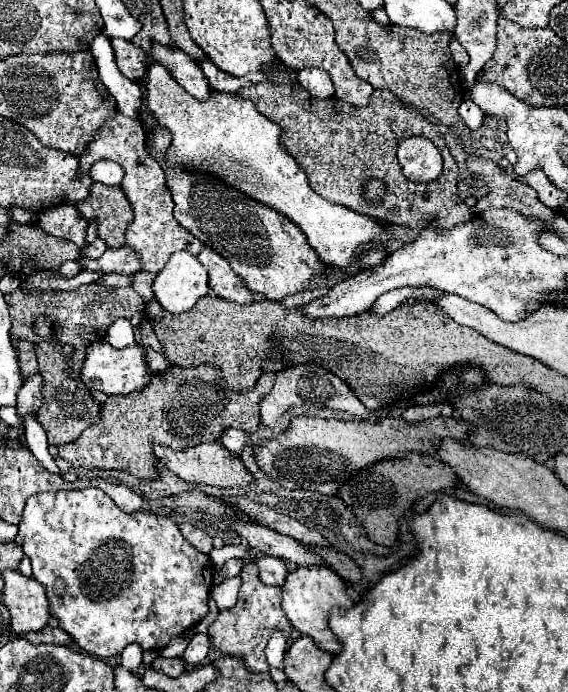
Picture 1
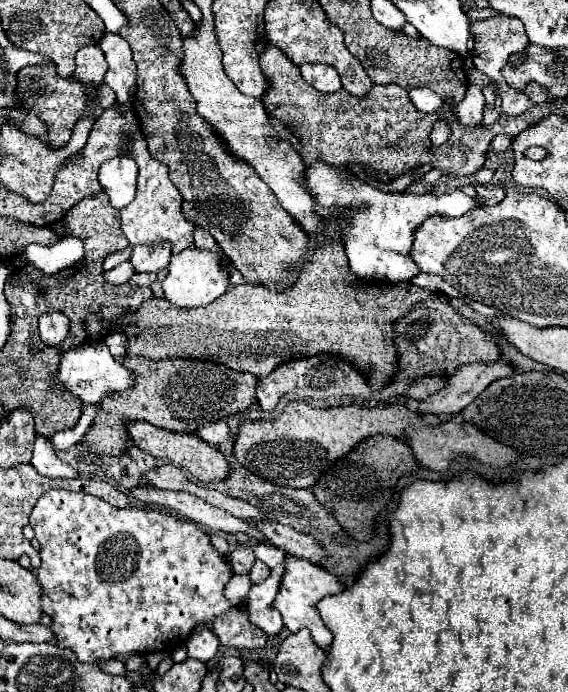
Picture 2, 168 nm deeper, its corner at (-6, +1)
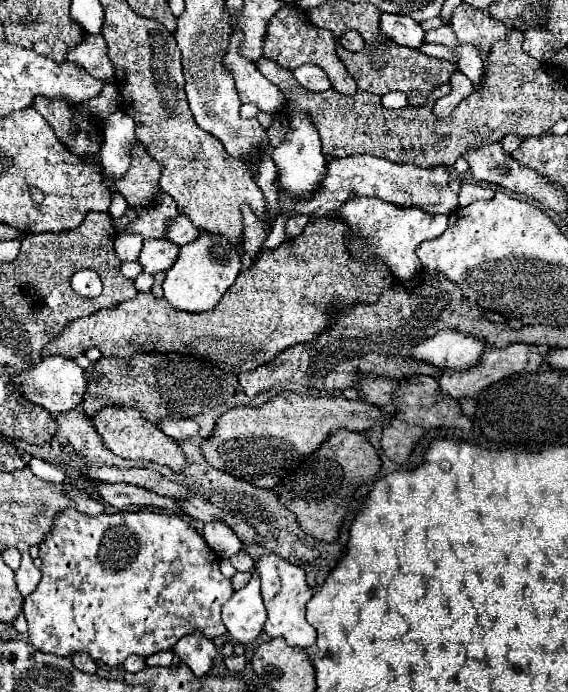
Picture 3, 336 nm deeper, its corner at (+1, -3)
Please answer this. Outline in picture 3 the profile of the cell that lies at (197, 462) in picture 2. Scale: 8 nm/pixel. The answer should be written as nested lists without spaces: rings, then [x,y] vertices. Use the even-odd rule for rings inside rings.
[[[107,406],[95,414],[93,422],[95,422],[97,432],[103,436],[105,444],[111,448],[111,452],[121,458],[149,460],[149,462],[165,464],[171,470],[181,470],[185,468],[185,464],[189,464],[189,460],[185,460],[179,448],[179,442],[169,440],[169,436],[165,436],[155,424],[143,420],[135,408],[109,408]]]

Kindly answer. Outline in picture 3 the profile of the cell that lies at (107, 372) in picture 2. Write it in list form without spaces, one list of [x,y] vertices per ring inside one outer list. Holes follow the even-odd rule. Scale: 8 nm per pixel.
[[[47,356],[47,358],[43,358],[41,364],[37,364],[29,372],[23,372],[21,376],[17,376],[15,382],[17,382],[19,392],[29,402],[43,406],[51,414],[69,412],[75,406],[79,406],[83,402],[85,388],[89,386],[87,378],[85,378],[85,370],[73,358],[65,358],[65,356]]]

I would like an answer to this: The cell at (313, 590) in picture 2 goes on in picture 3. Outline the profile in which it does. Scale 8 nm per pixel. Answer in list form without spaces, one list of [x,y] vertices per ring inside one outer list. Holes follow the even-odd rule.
[[[267,554],[257,560],[257,570],[261,574],[261,594],[265,600],[267,614],[269,614],[267,622],[265,622],[265,634],[269,638],[283,636],[289,646],[311,648],[317,642],[317,634],[303,618],[303,610],[305,610],[305,604],[313,598],[313,592],[307,584],[303,568],[289,564],[287,560],[283,560],[277,554]]]

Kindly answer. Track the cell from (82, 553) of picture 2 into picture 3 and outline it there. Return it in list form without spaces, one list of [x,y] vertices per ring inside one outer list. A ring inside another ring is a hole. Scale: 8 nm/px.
[[[67,508],[65,512],[57,514],[57,520],[53,520],[53,528],[49,534],[39,544],[39,558],[43,560],[41,566],[41,582],[39,586],[25,598],[23,612],[29,624],[29,638],[31,644],[41,650],[41,652],[51,652],[57,656],[73,656],[77,652],[87,652],[93,660],[105,662],[109,666],[123,664],[127,656],[137,654],[137,656],[151,656],[161,650],[171,650],[177,640],[189,632],[203,632],[207,638],[223,636],[227,628],[221,622],[221,606],[233,596],[231,580],[227,580],[221,570],[219,570],[219,556],[207,546],[203,536],[183,518],[175,514],[163,514],[163,512],[117,512],[117,514],[99,514],[99,516],[85,516],[83,512],[77,512],[75,508]]]

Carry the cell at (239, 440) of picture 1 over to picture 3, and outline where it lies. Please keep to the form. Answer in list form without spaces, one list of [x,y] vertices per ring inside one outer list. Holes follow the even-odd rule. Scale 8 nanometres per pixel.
[[[165,418],[161,424],[159,424],[159,428],[167,434],[167,436],[171,436],[173,440],[189,440],[189,438],[193,438],[193,436],[197,436],[199,434],[199,424],[195,422],[195,420],[191,420],[191,418],[187,418],[187,420],[173,420],[173,418]]]

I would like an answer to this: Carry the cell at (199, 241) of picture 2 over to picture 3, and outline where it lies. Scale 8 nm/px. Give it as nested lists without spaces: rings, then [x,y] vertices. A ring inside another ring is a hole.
[[[177,216],[175,222],[167,228],[167,240],[171,240],[177,246],[185,246],[193,242],[199,236],[199,230],[191,224],[187,216]]]

